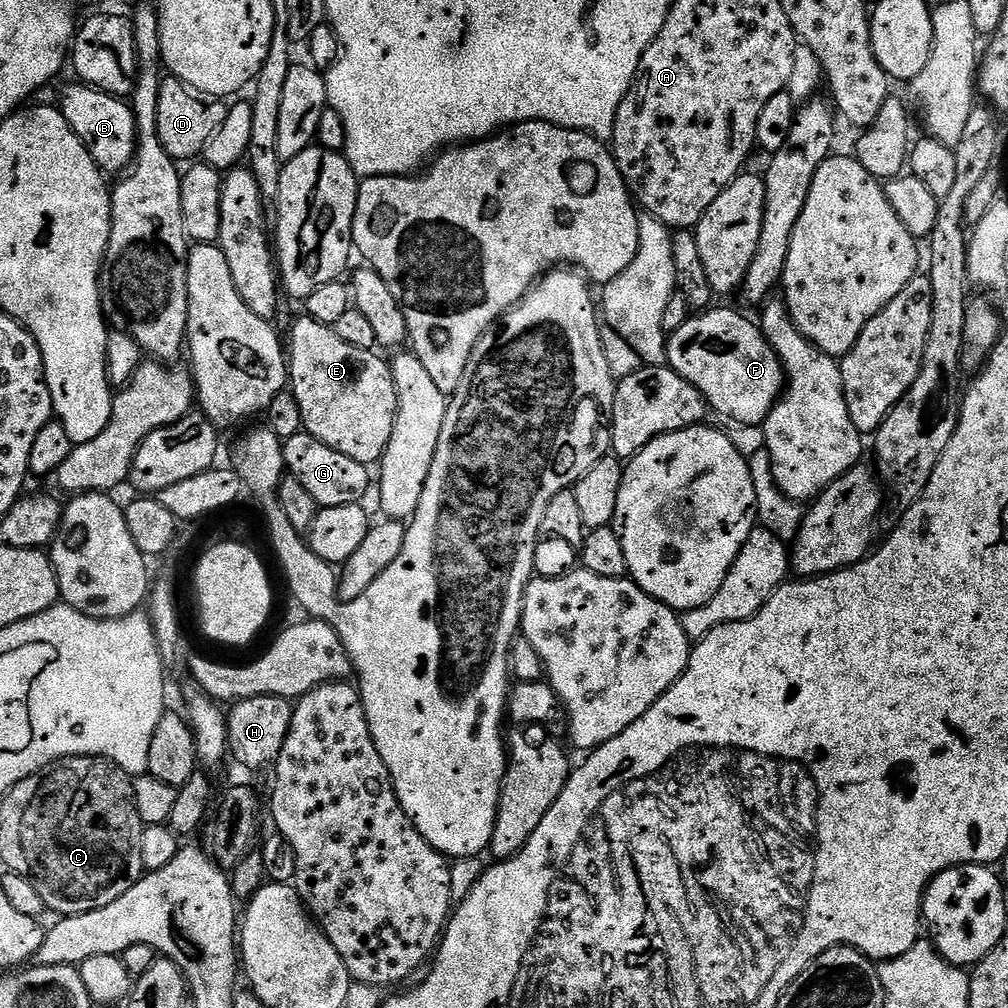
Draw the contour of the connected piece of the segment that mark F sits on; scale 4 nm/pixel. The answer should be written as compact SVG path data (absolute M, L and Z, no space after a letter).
M715 308L693 315L667 337L667 367L674 369L683 380L693 384L703 394L713 413L721 412L726 419L733 420L736 424L763 425L764 419L772 413L772 407L784 391L784 367L770 342L766 342L755 319L747 320L742 313L735 312L732 308Z

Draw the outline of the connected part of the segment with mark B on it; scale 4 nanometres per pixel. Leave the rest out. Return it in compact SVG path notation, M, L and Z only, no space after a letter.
M82 82L75 83L68 88L65 87L61 95L60 109L67 124L90 150L91 157L102 172L123 173L136 155L137 126L131 105L119 97L98 91Z

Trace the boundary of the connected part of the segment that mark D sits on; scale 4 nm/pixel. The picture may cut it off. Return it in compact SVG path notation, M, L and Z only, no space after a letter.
M165 75L158 90L158 138L173 160L192 162L203 153L206 142L222 130L229 105L220 98L205 98L184 85L176 76Z

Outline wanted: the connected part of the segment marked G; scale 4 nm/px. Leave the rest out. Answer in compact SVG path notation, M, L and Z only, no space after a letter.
M303 430L283 441L283 445L287 475L298 478L298 482L320 508L350 506L365 499L363 496L368 492L368 483L374 480L373 473L372 476L368 473L371 472L369 465L354 462L354 458L334 450L334 446L326 446L326 442L318 442L318 438Z

